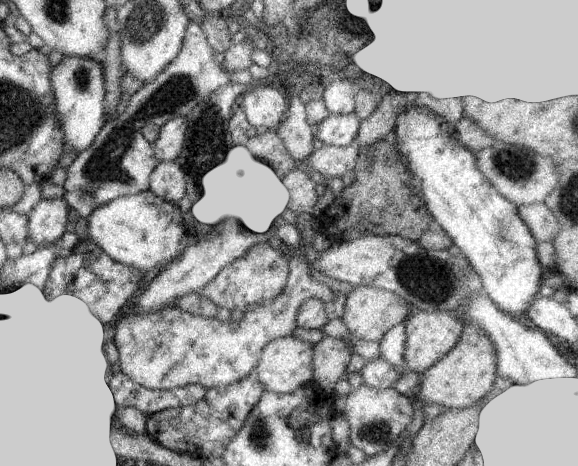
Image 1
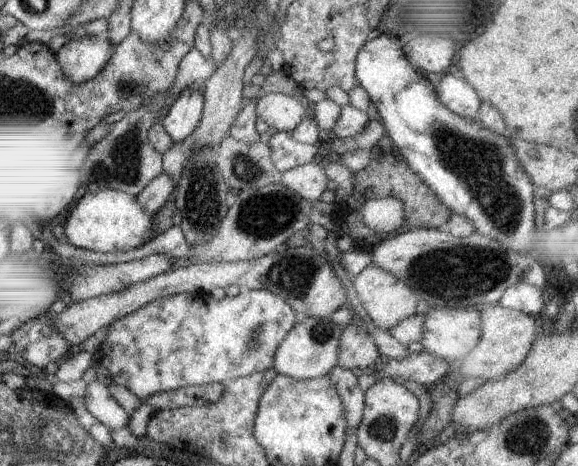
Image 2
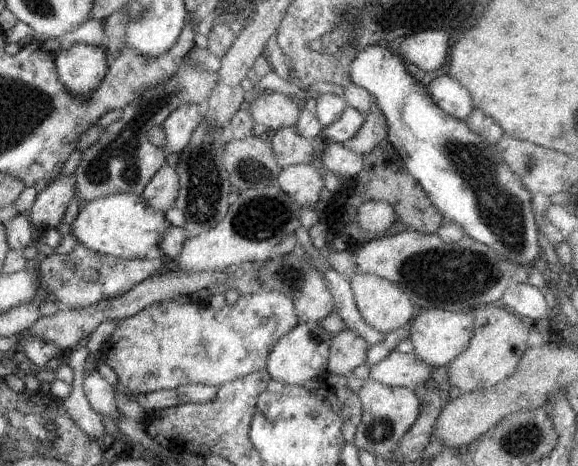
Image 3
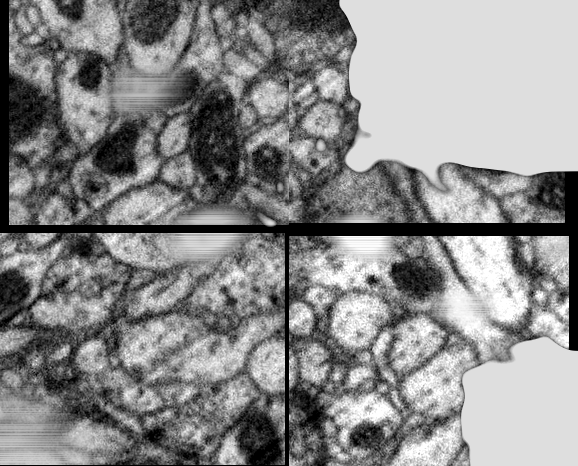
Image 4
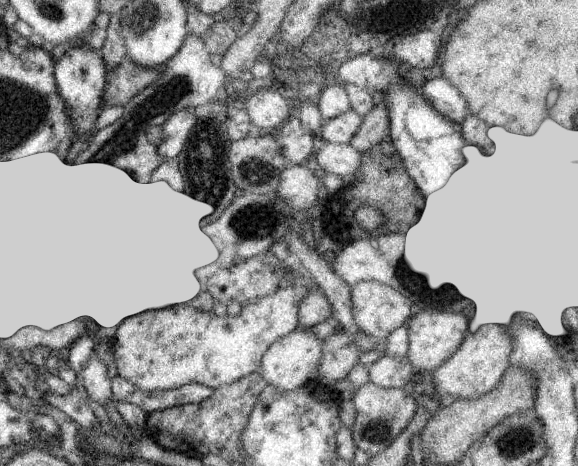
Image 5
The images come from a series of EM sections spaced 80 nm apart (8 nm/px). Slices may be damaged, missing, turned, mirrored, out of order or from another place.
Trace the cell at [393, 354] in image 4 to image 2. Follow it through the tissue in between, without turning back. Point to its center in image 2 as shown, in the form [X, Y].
[449, 333]

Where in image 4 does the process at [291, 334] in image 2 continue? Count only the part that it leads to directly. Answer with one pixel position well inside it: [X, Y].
[276, 366]

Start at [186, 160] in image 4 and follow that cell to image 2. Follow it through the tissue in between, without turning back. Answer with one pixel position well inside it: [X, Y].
[154, 197]

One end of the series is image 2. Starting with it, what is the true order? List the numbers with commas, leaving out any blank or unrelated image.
2, 3, 5, 1, 4

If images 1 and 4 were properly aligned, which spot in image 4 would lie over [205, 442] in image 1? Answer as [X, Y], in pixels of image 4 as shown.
[200, 441]

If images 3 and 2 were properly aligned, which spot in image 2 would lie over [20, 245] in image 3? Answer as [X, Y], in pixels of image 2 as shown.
[20, 245]

